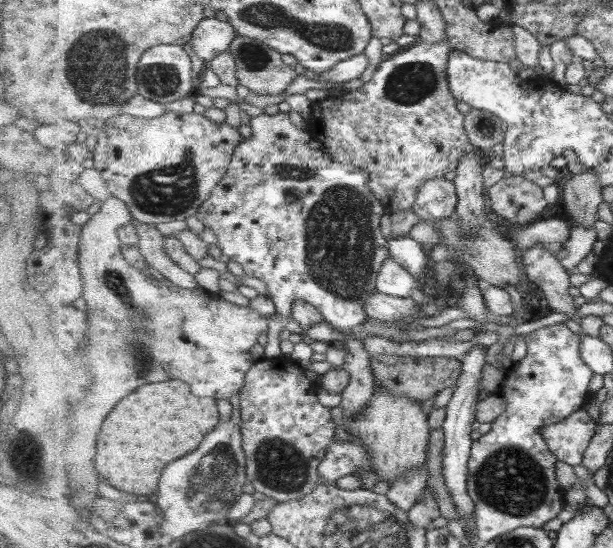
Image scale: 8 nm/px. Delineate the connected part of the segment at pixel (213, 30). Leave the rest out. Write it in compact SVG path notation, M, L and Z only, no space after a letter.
M208 17L200 22L193 33L192 49L204 63L211 62L221 53L229 51L237 36L236 28L228 21Z

